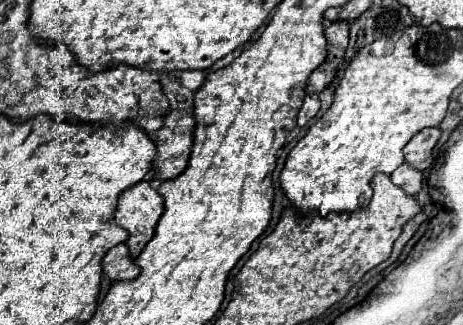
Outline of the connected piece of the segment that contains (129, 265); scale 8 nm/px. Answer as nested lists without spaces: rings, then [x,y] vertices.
[[[119,244],[111,248],[103,258],[103,272],[111,280],[133,280],[139,276],[141,268],[135,264],[135,260],[129,254],[129,248],[125,244]]]

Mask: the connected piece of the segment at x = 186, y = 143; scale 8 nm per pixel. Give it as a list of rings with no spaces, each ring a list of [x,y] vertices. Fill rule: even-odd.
[[[193,110],[171,111],[165,116],[163,128],[155,134],[157,158],[153,166],[157,168],[159,180],[177,178],[187,168],[195,125]]]

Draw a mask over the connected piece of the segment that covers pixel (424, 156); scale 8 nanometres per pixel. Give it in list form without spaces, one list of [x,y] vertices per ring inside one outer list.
[[[423,128],[405,146],[405,162],[417,170],[425,170],[433,162],[433,148],[441,136],[439,128]]]

